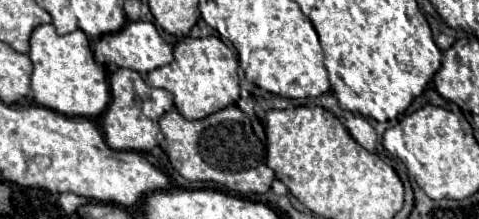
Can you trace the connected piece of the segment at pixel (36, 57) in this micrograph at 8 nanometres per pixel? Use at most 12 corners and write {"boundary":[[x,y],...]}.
{"boundary":[[31,35],[35,101],[67,117],[109,105],[87,35]]}

